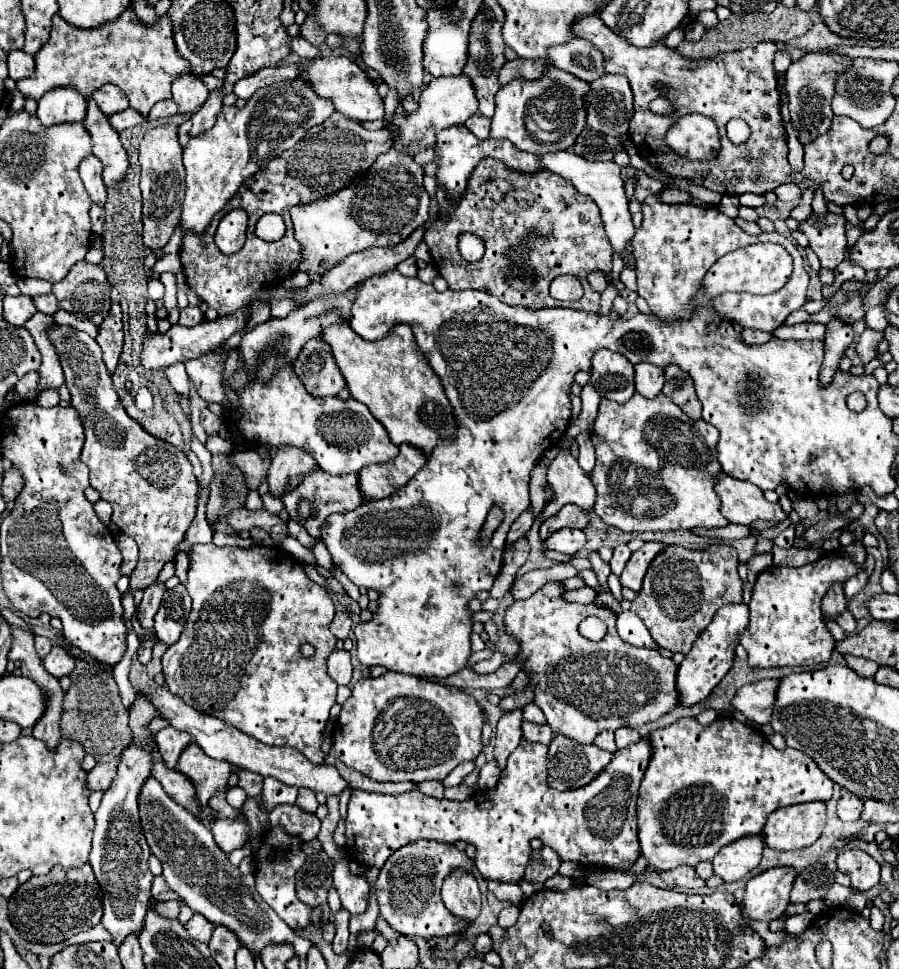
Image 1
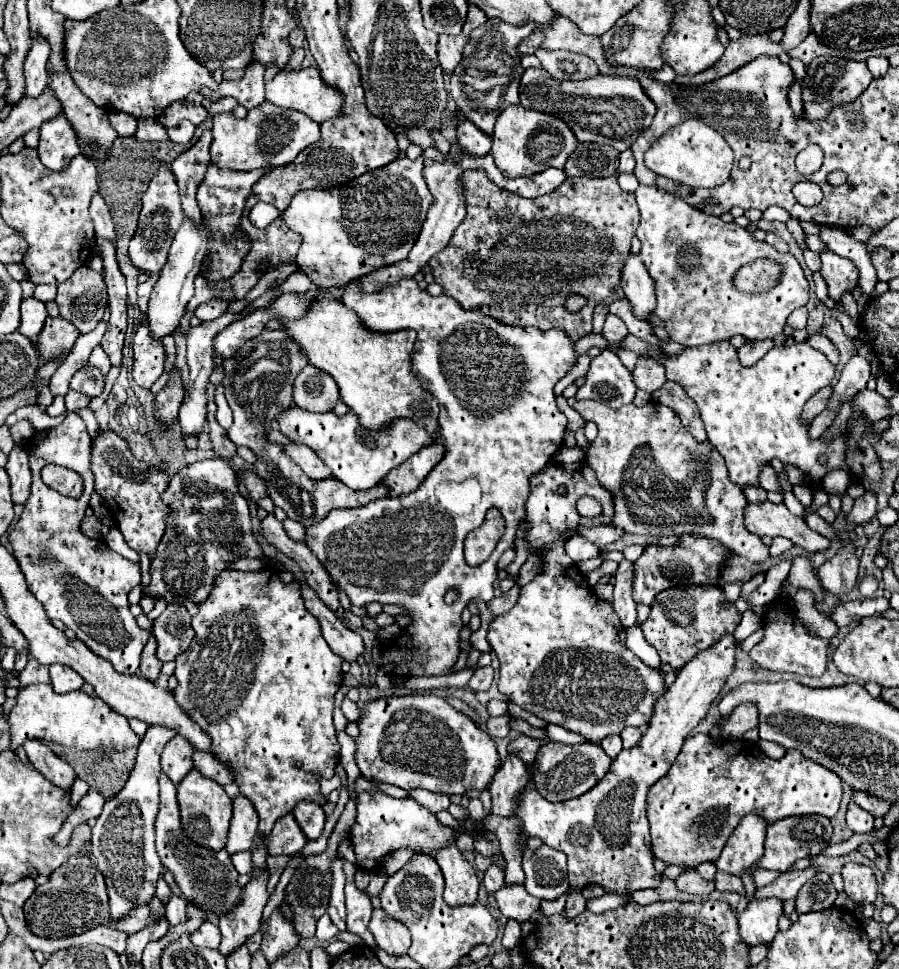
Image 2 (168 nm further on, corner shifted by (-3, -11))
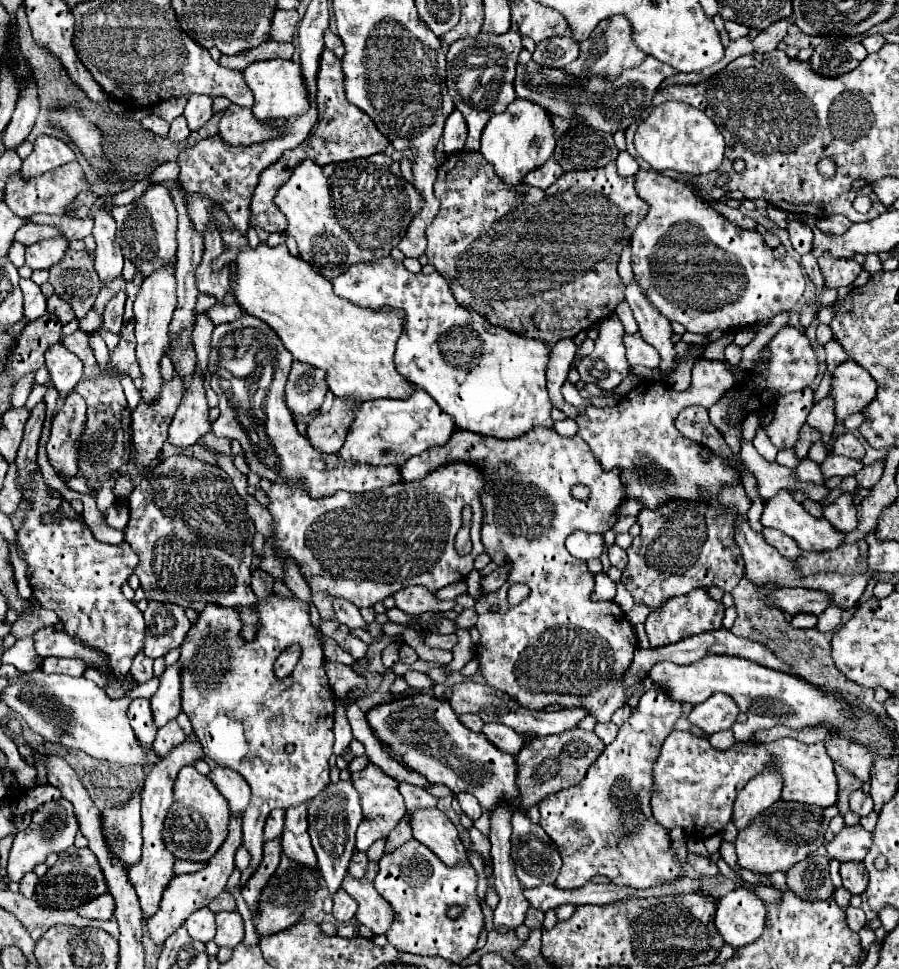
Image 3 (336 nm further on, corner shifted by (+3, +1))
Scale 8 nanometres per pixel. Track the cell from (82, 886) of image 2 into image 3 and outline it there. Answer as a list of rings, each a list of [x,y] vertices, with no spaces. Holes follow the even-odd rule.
[[[70,846],[66,852],[58,854],[58,862],[48,868],[48,872],[40,878],[36,888],[36,900],[44,908],[52,910],[74,910],[82,904],[88,904],[90,900],[106,894],[108,888],[102,880],[102,870],[98,868],[96,856],[90,852],[90,848],[76,848]]]

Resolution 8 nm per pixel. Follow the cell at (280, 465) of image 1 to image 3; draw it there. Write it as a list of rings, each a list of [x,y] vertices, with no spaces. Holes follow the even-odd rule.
[[[334,398],[332,410],[328,414],[318,414],[308,424],[306,438],[310,440],[310,444],[314,444],[314,448],[318,448],[318,452],[336,454],[344,444],[352,414],[358,406],[360,404],[356,400]]]

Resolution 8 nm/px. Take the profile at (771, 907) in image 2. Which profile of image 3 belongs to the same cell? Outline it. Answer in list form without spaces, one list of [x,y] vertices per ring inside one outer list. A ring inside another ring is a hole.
[[[736,888],[718,900],[714,922],[724,942],[740,948],[762,936],[766,906],[752,890]]]

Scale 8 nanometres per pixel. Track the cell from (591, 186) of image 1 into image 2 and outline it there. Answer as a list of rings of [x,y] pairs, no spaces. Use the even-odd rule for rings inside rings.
[[[628,256],[622,268],[622,290],[626,300],[632,304],[632,312],[640,320],[648,320],[656,308],[654,284],[648,276],[640,256]]]

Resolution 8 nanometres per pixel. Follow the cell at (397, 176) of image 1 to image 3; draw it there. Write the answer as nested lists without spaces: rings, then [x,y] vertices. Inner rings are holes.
[[[374,154],[330,166],[318,166],[312,160],[306,160],[294,168],[290,180],[278,190],[274,202],[288,220],[286,234],[298,242],[300,256],[316,266],[326,280],[334,280],[344,266],[388,256],[406,234],[418,208],[422,208],[422,196],[418,196],[418,190],[402,176],[400,162],[394,162],[388,154]]]

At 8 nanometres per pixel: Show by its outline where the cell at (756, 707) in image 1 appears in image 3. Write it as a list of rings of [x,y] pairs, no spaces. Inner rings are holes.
[[[714,694],[706,702],[696,704],[690,712],[688,720],[702,728],[706,734],[714,734],[720,730],[728,730],[740,714],[738,704],[734,704],[732,696],[726,694]]]

